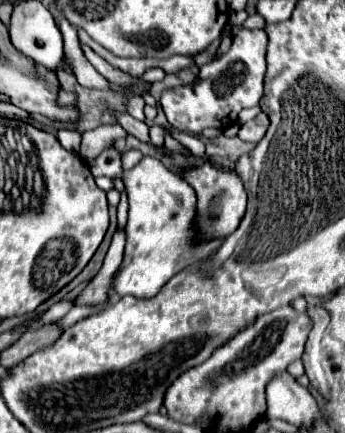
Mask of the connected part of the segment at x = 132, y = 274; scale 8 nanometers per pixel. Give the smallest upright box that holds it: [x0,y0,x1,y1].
[89,147,221,297]

